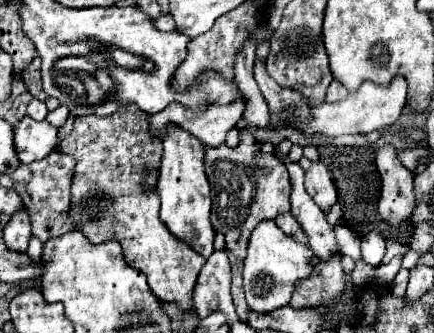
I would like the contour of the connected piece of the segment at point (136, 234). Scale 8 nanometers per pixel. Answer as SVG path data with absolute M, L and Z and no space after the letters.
M125 106L117 114L111 116L79 116L75 120L73 132L63 138L59 150L65 154L73 154L77 158L77 178L73 178L73 220L77 222L77 230L81 230L93 244L101 244L105 240L117 238L123 246L125 260L131 268L143 272L147 276L149 290L163 302L175 302L181 310L193 310L193 288L199 276L199 270L205 264L205 258L197 254L191 246L177 240L159 218L159 194L141 194L141 172L151 170L161 164L163 144L149 136L149 114L139 110L137 106Z

